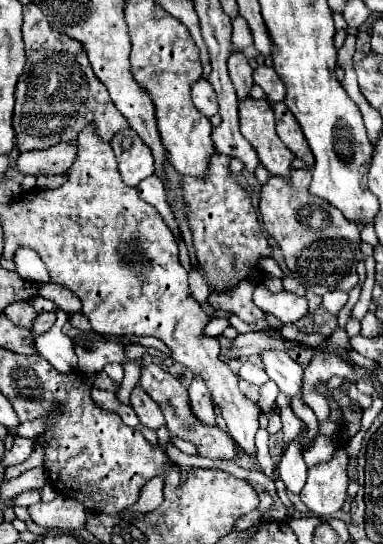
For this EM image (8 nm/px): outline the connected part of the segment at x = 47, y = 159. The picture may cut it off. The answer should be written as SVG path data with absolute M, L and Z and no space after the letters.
M59 142L47 150L25 152L17 160L17 168L25 174L61 174L71 168L77 158L77 142Z

